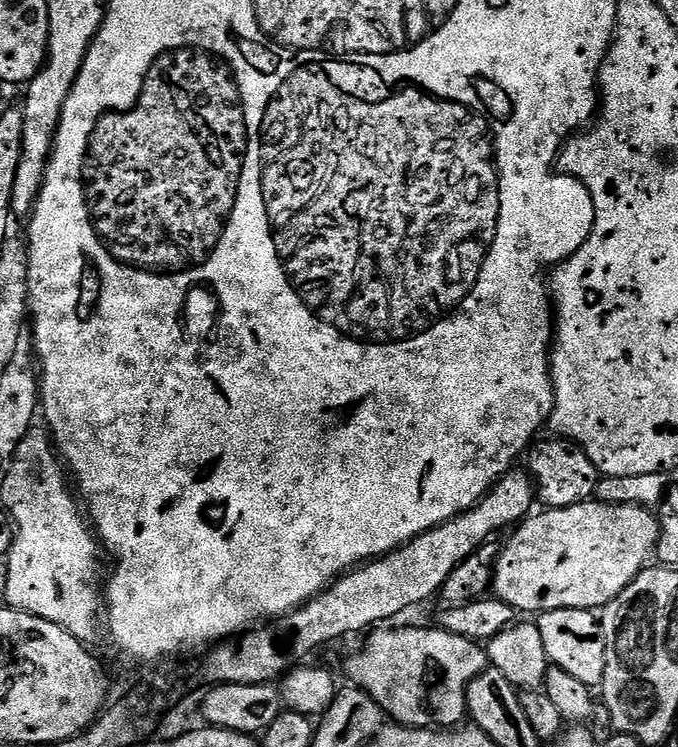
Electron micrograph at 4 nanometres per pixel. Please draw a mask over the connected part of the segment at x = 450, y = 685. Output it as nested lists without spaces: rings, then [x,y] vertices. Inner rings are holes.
[[[384,626],[367,637],[360,656],[348,660],[348,676],[380,707],[389,721],[405,728],[452,730],[465,723],[468,713],[467,688],[490,667],[487,651],[477,641],[465,636],[444,632],[435,626],[428,628],[400,628],[392,633]]]

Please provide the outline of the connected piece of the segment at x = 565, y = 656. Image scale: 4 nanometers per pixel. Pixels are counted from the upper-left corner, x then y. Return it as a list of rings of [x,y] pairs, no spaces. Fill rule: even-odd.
[[[563,608],[539,613],[538,627],[546,654],[555,667],[578,678],[586,687],[596,690],[604,683],[606,674],[606,638],[601,617],[586,608]]]

